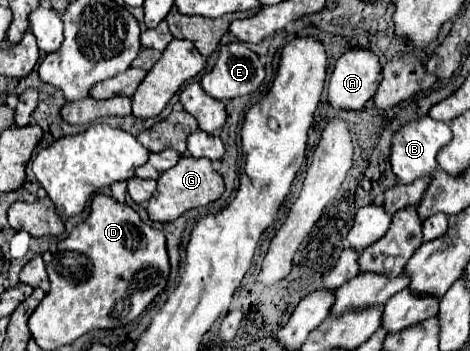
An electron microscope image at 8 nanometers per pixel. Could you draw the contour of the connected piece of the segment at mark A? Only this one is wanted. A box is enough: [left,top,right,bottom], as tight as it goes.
[328,50,380,112]

